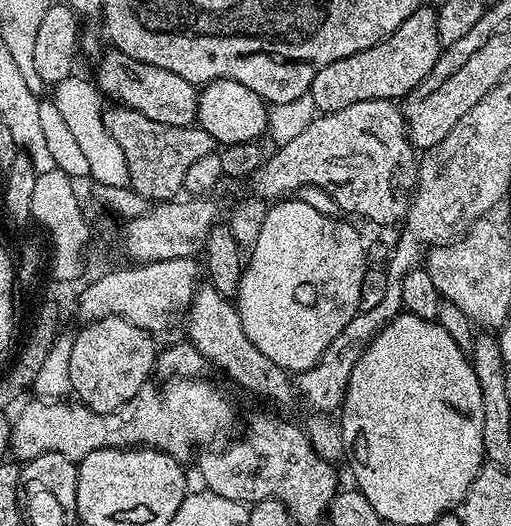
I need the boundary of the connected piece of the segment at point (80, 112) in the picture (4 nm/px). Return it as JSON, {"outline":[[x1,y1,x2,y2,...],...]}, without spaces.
{"outline":[[73,75,62,79,51,90,50,99,58,107,58,115,66,122,66,127,78,139,86,160,90,162,88,177,95,180,95,184,109,185,110,187,124,187,128,185,128,168,126,167,126,155,122,155,122,147,114,143,114,135,106,131,104,122,105,98,91,80,88,81,79,75]]}

